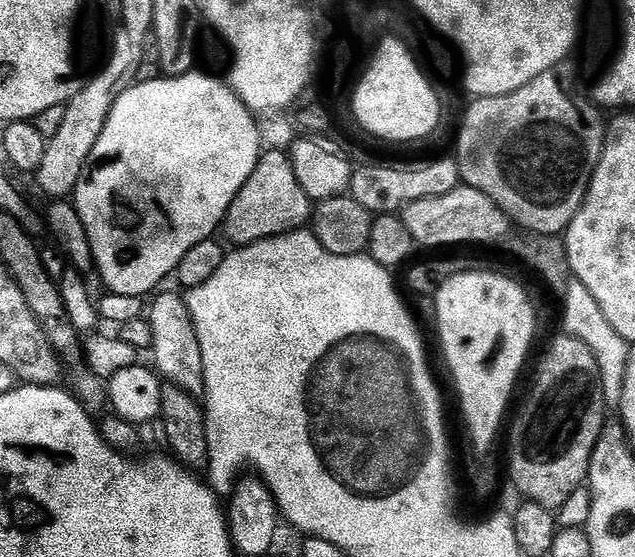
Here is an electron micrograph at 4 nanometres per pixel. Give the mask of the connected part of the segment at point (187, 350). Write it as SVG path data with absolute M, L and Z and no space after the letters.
M158 292L152 298L152 300L154 299L153 306L150 304L147 309L147 320L151 323L153 332L151 354L153 353L154 362L152 361L152 364L155 366L156 372L168 384L179 387L198 399L204 398L203 347L199 347L199 335L195 331L195 323L189 310L188 300L180 292L177 292L178 294L160 293Z

